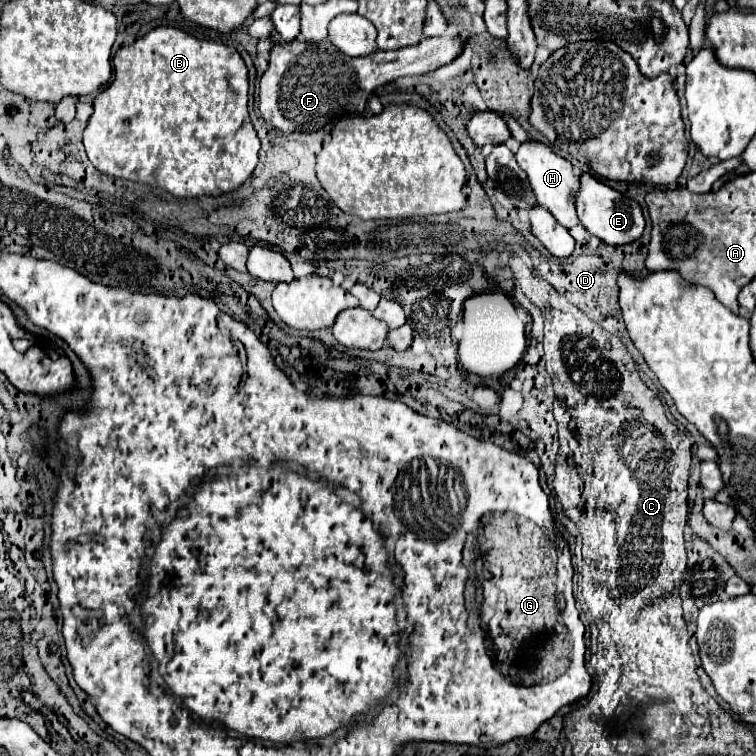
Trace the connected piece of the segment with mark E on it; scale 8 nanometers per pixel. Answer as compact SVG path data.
M582 174L582 178L580 178L580 192L578 192L576 208L578 208L580 224L590 234L596 234L598 238L602 238L606 244L630 244L630 242L638 240L644 232L646 222L644 222L640 204L626 198L624 194L612 190L610 186L606 186L604 182L600 182L598 178L594 178L590 174Z

